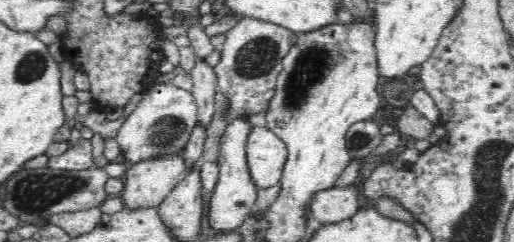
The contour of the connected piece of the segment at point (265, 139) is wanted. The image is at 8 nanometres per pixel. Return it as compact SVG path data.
M263 121L253 123L244 141L245 157L248 163L249 174L255 186L265 190L278 186L281 179L283 164L285 163L288 149L286 143L271 129L268 129Z

